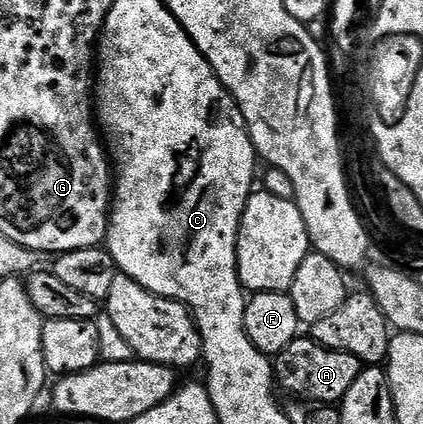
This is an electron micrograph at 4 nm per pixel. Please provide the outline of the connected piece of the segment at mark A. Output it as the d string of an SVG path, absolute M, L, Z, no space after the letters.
M299 337L294 339L273 360L274 377L279 388L282 387L290 395L298 399L307 399L310 405L338 405L356 385L356 377L364 370L364 365L352 353L340 353L336 349L328 349L315 339Z

